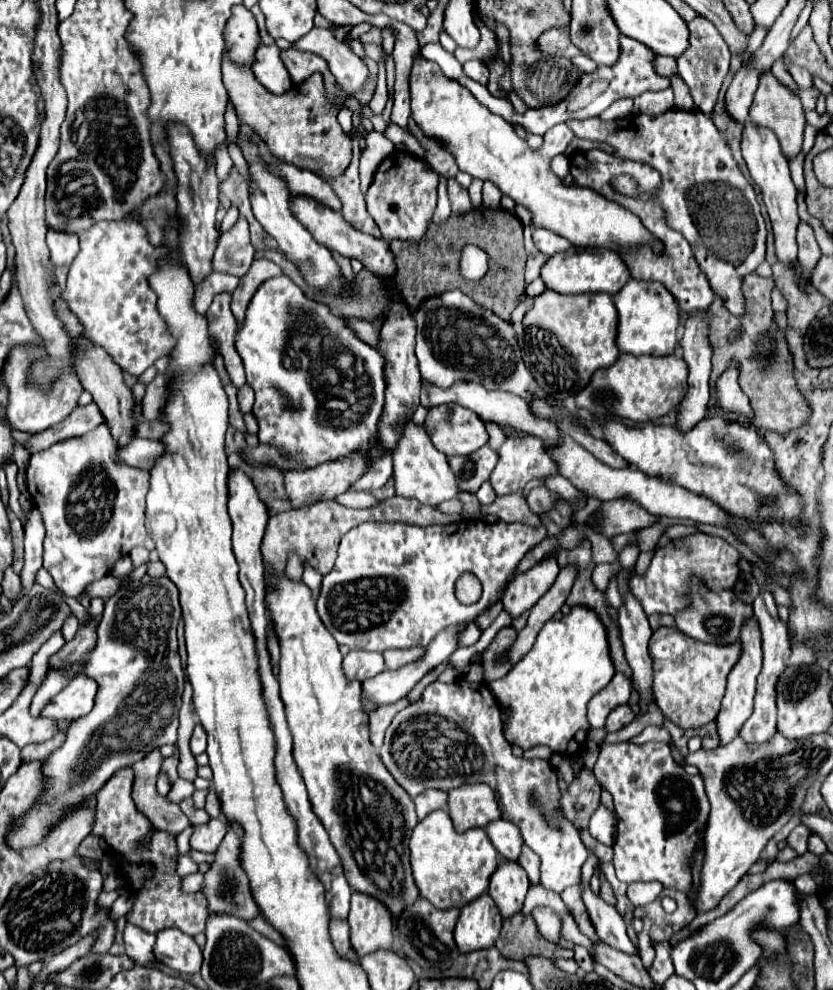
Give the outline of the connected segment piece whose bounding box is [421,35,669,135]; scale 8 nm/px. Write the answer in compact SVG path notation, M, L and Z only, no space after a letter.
M625 35L619 37L619 43L621 43L621 53L619 53L619 59L617 59L615 65L611 65L611 67L597 67L597 71L593 71L593 73L581 73L579 75L579 85L575 85L575 89L571 89L567 99L563 99L563 101L559 101L555 105L547 105L547 107L539 107L539 109L527 109L525 115L517 115L509 101L491 95L487 87L481 87L479 83L475 83L469 77L465 77L463 71L461 71L461 63L453 57L453 53L447 53L439 43L425 45L421 49L421 55L425 59L431 59L437 65L441 65L441 71L447 77L461 81L471 91L472 95L492 113L505 117L509 123L523 125L527 131L531 131L535 135L543 135L553 125L565 123L569 119L599 117L599 113L603 113L611 103L615 103L619 99L627 99L627 97L635 99L637 95L641 95L645 91L663 91L663 89L669 87L669 79L655 71L653 61L655 61L657 55L647 45L643 45L643 43L639 43L639 41L631 39L631 37L625 37Z

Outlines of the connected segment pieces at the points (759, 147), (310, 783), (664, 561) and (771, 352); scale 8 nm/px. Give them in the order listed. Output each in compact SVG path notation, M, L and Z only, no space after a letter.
M745 123L741 151L743 151L743 159L745 159L747 167L749 167L751 179L761 189L763 203L765 203L769 219L771 219L773 239L775 239L775 255L777 255L779 263L793 269L795 263L797 263L795 231L797 231L797 225L799 225L799 215L797 215L797 201L795 201L797 199L797 189L795 189L793 181L791 181L787 159L781 153L777 137L769 129L761 129L761 127L755 127L751 123Z
M283 575L281 581L275 585L275 591L267 591L267 609L281 643L281 667L277 679L281 685L281 699L285 703L289 731L293 735L293 757L305 779L313 811L329 833L329 839L343 861L345 877L353 891L361 891L383 901L397 917L403 905L411 905L417 899L419 891L415 887L415 881L413 877L403 877L403 893L399 893L399 897L391 897L391 893L379 893L379 889L375 889L375 885L371 885L371 881L363 877L363 869L355 865L353 851L347 843L347 819L343 817L343 809L339 807L345 789L339 781L339 775L347 769L353 775L371 777L383 783L399 801L399 805L403 805L407 831L411 831L417 823L413 799L405 793L405 789L395 783L391 773L381 763L377 751L369 743L369 719L361 707L361 683L345 679L341 669L339 645L319 621L315 597L307 589L307 585L303 581L289 581Z
M689 535L677 541L671 541L663 547L659 547L651 559L651 565L645 573L645 577L633 577L631 581L631 589L633 595L641 601L643 609L647 615L651 613L669 613L675 615L679 609L683 609L685 601L685 583L687 577L691 577L693 573L707 583L711 589L727 589L733 587L739 567L737 567L737 559L741 555L737 553L737 549L733 549L729 543L725 543L719 537L711 537L711 535Z
M749 273L743 277L743 297L747 301L747 313L745 315L733 315L727 309L723 309L723 301L715 297L713 305L709 307L711 313L711 345L713 345L713 373L711 381L715 381L729 361L739 363L741 375L739 385L743 393L749 397L751 407L755 411L753 425L761 429L773 429L779 433L787 433L799 425L805 423L809 409L805 399L795 387L793 379L793 363L791 353L787 349L785 333L781 333L771 317L771 291L773 291L773 279L763 279L757 273Z

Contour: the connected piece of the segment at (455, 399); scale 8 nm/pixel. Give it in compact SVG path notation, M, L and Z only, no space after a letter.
M455 381L455 385L443 389L431 383L423 383L427 387L427 395L431 405L439 405L439 403L459 403L471 411L475 411L483 421L495 421L501 427L511 427L515 431L525 431L529 435L539 437L547 447L555 447L561 441L561 431L557 429L557 425L553 421L543 421L543 417L533 417L531 407L527 405L527 401L515 397L513 393L501 393L501 391L489 391L483 389L483 385L475 383L475 381Z

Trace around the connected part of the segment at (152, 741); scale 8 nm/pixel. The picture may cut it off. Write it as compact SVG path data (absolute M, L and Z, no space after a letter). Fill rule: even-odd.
M165 575L153 579L143 577L105 601L105 611L97 627L99 641L83 669L99 685L95 707L87 717L71 723L63 747L45 761L47 789L23 825L13 827L7 835L13 849L39 843L47 827L55 825L67 811L99 791L111 773L131 767L161 745L173 745L177 741L177 713L183 693L183 671L177 653L179 619L179 589ZM143 703L151 703L151 723L147 721L147 727L143 719L149 719L145 717L149 715L149 707L143 707Z

